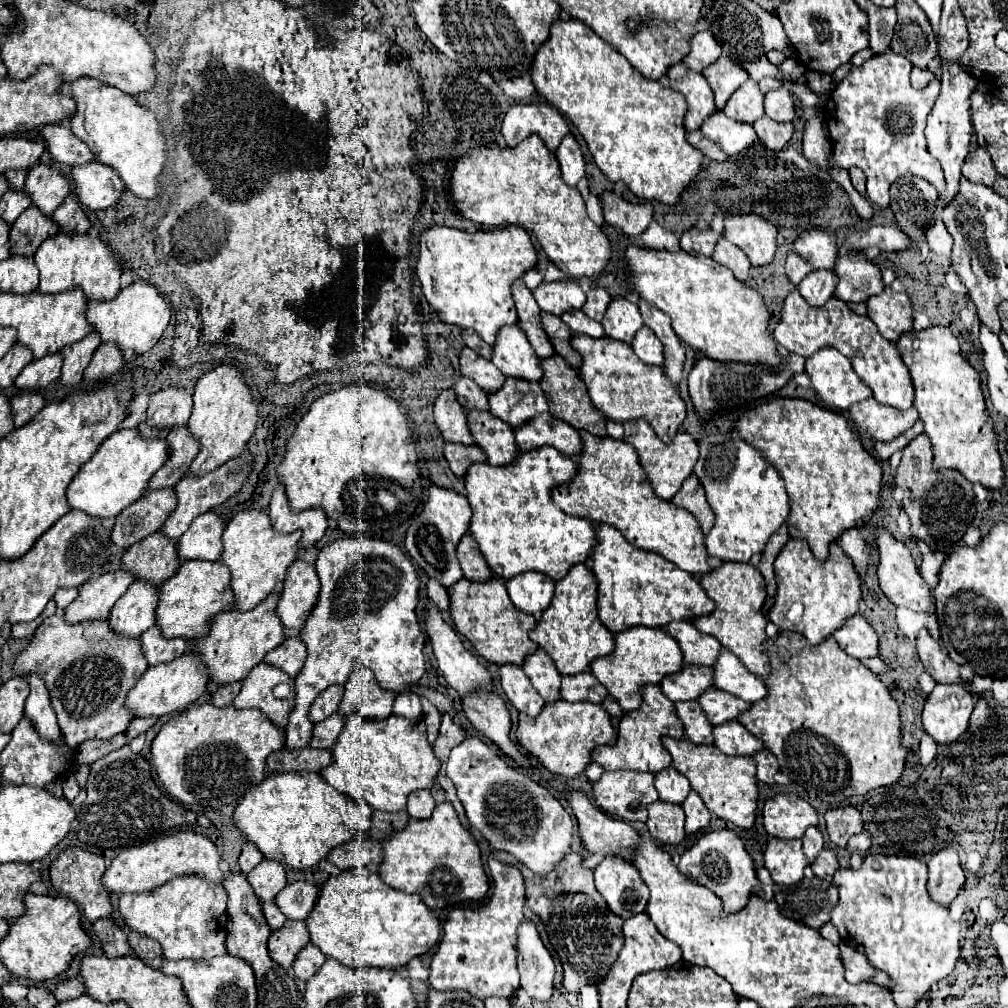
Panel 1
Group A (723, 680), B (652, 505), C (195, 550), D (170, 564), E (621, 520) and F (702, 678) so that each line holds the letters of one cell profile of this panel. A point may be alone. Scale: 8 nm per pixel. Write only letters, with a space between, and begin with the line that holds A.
A
B E
C
D
F

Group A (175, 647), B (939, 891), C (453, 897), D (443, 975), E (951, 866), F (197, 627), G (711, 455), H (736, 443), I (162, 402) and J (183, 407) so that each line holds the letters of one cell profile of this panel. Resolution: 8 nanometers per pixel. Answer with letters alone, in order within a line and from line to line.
A
B E
C
D
F
G H
I J

